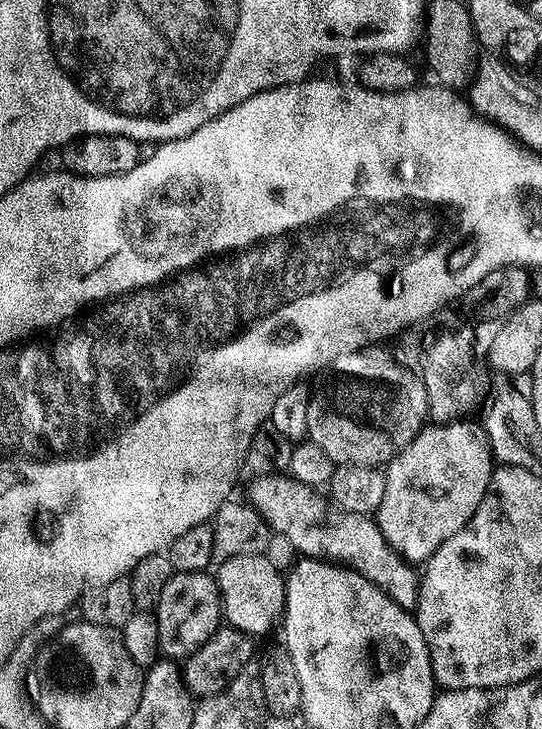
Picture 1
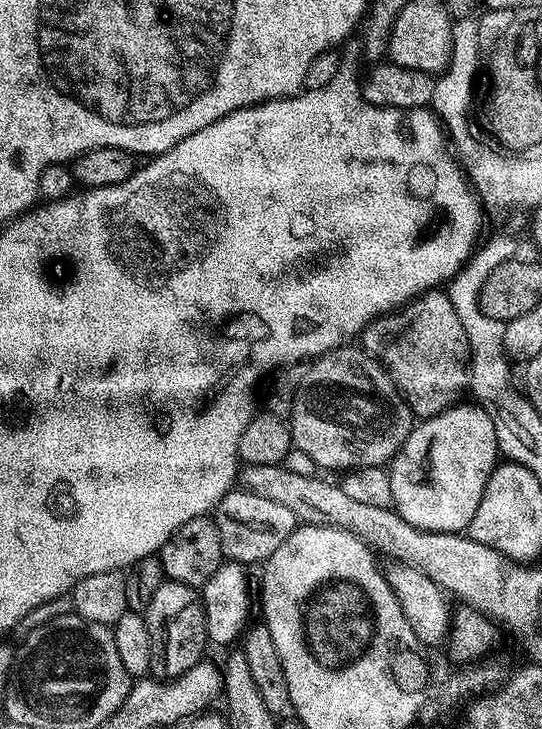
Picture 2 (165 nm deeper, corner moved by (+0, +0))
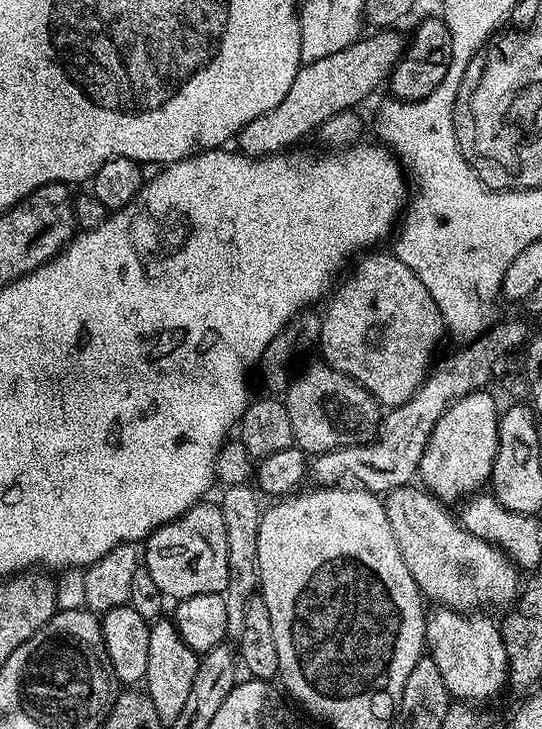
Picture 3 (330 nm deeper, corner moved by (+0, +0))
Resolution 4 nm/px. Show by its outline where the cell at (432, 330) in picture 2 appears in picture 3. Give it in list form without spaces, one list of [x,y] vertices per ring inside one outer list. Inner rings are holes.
[[[380,250],[369,251],[355,261],[357,272],[349,271],[348,281],[340,289],[335,289],[336,297],[334,292],[327,301],[328,309],[323,309],[320,318],[318,349],[330,367],[346,374],[351,380],[359,380],[377,402],[391,410],[402,406],[420,391],[434,360],[432,351],[440,335],[445,335],[446,325],[434,298],[430,298],[430,290],[422,286],[422,278],[418,278],[418,274],[414,274],[414,270],[410,270],[395,254],[388,253],[387,256],[376,251]]]

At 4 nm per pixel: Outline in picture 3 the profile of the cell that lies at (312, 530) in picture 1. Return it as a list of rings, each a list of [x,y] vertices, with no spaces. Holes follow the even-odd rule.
[[[436,606],[433,609],[424,622],[424,643],[427,655],[431,656],[434,666],[438,666],[438,674],[442,674],[449,697],[460,702],[476,702],[472,700],[488,700],[498,695],[508,684],[508,659],[497,621],[487,620],[484,614],[471,616],[454,608]]]

